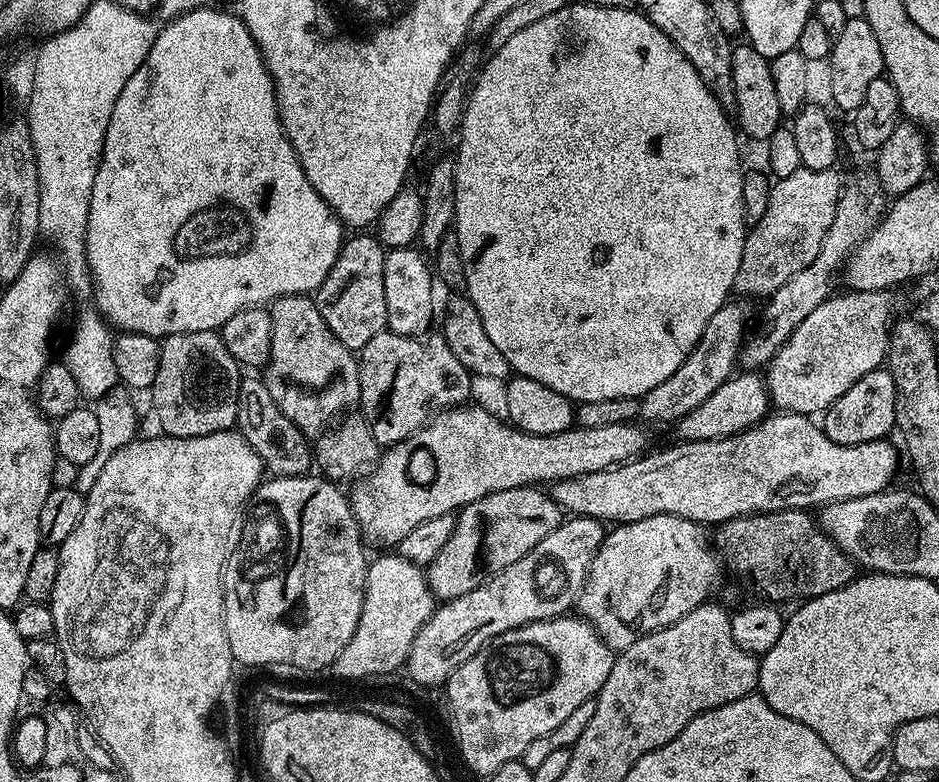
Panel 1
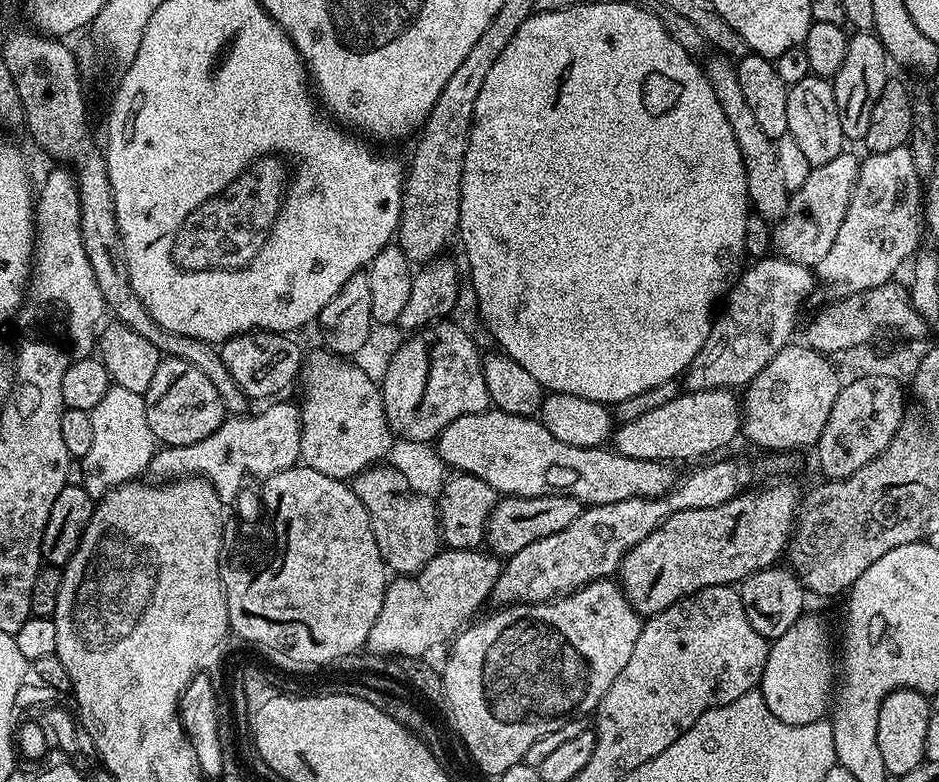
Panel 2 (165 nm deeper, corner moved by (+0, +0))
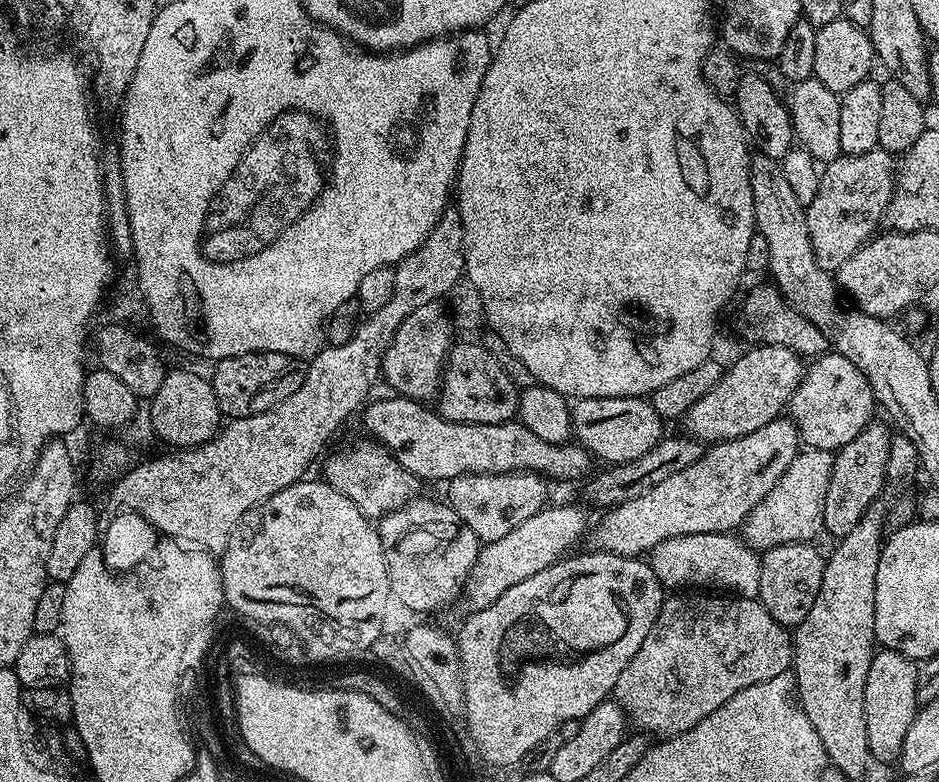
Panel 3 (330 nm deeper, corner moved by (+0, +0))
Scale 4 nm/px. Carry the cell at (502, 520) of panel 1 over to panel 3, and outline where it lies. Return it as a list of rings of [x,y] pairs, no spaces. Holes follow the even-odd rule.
[[[687,434],[679,435],[665,435],[657,444],[650,446],[650,450],[642,454],[642,458],[634,458],[634,462],[601,467],[601,472],[587,481],[589,484],[584,488],[583,503],[593,504],[594,507],[600,508],[599,510],[607,510],[621,504],[623,500],[633,500],[646,494],[646,490],[658,486],[658,482],[666,482],[670,474],[678,474],[678,470],[686,470],[686,466],[698,462],[702,451],[701,441],[693,440]]]

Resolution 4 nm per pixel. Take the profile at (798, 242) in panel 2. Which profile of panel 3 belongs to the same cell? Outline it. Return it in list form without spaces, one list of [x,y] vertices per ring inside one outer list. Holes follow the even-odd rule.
[[[877,146],[866,154],[840,155],[823,165],[820,185],[814,202],[806,206],[810,242],[818,263],[828,272],[837,268],[863,244],[877,235],[884,219],[884,211],[892,197],[894,187],[894,156],[885,148]]]

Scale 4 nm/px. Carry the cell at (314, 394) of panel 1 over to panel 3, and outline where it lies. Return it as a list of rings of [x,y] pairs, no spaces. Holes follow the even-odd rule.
[[[367,443],[361,448],[336,452],[328,461],[325,459],[322,476],[330,486],[334,486],[334,490],[346,494],[346,498],[350,498],[350,502],[354,502],[354,506],[358,506],[358,510],[362,510],[364,516],[379,518],[408,503],[419,493],[416,491],[422,488],[422,484],[393,458],[384,445]]]

